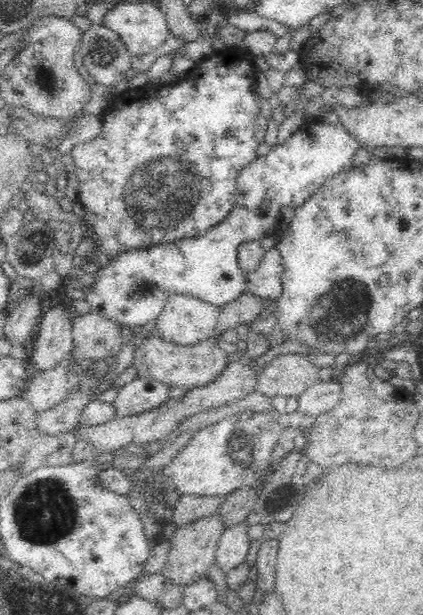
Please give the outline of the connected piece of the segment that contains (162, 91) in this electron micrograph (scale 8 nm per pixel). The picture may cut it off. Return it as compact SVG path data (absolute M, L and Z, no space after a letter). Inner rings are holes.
M218 46L212 55L204 57L187 74L176 81L160 86L151 86L139 82L133 86L119 88L116 95L109 98L108 104L101 114L104 122L101 134L89 142L78 143L70 153L73 161L75 161L77 178L79 179L79 195L76 201L83 206L88 214L89 221L93 226L91 238L97 242L98 250L100 250L103 259L113 258L120 252L129 249L147 248L159 243L173 242L182 238L205 234L212 226L223 221L227 214L231 213L236 204L234 193L237 180L241 172L258 158L257 150L260 144L254 134L256 131L255 121L259 116L259 102L254 92L256 71L257 68L252 62L252 56L242 48ZM177 142L185 144L182 151L177 150Z

